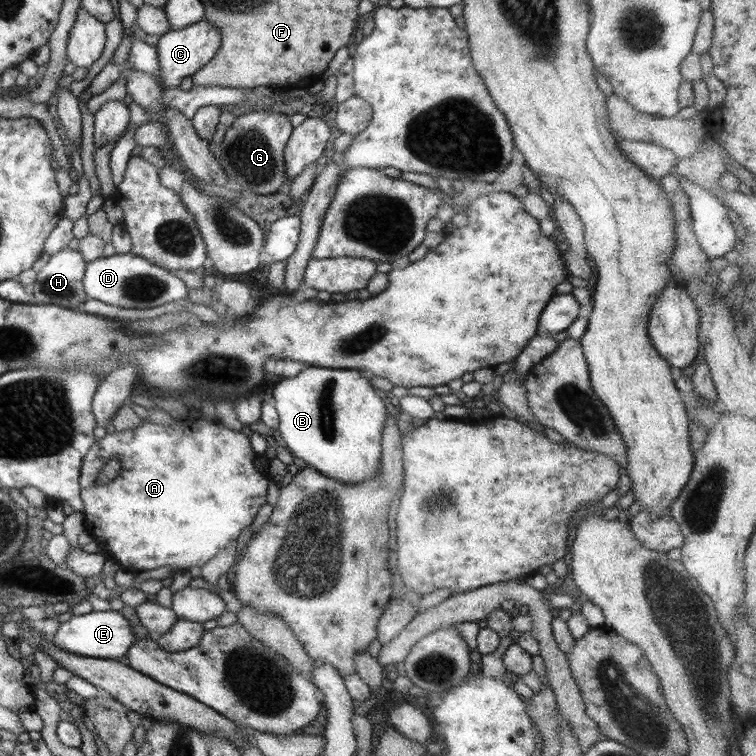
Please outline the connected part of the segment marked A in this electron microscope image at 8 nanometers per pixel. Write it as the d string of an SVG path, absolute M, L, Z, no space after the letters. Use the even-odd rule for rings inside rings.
M216 416L213 420L215 422L206 421L199 422L201 418L187 418L187 422L179 422L175 426L155 426L153 423L147 422L144 419L144 424L141 424L134 429L115 431L109 430L106 435L101 439L95 439L93 445L89 447L87 454L83 456L80 474L78 477L78 484L80 487L80 498L83 506L83 519L86 527L86 531L93 537L93 540L99 545L109 558L113 559L116 564L121 566L123 570L136 573L142 570L153 570L153 568L161 568L161 566L171 566L171 568L177 568L176 570L190 570L191 566L197 566L198 571L201 566L209 558L213 558L219 550L226 548L231 555L231 549L236 542L239 534L249 525L259 508L265 504L264 500L267 495L267 488L270 479L265 472L259 472L255 470L253 462L257 455L253 453L251 446L249 445L249 439L241 433L241 431L234 431L223 425L222 422L218 422ZM110 458L115 458L119 462L119 474L117 477L108 484L103 486L96 486L93 482L103 467Z

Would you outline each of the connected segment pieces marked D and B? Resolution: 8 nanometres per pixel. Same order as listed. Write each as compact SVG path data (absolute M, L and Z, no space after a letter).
M113 254L108 258L97 258L86 264L81 286L85 298L121 308L155 308L168 302L177 302L187 297L187 287L173 273L154 266L143 258L124 254Z
M309 366L294 377L281 379L274 386L272 397L278 414L277 430L296 462L343 484L361 483L378 474L388 400L382 400L375 394L373 386L359 370Z

